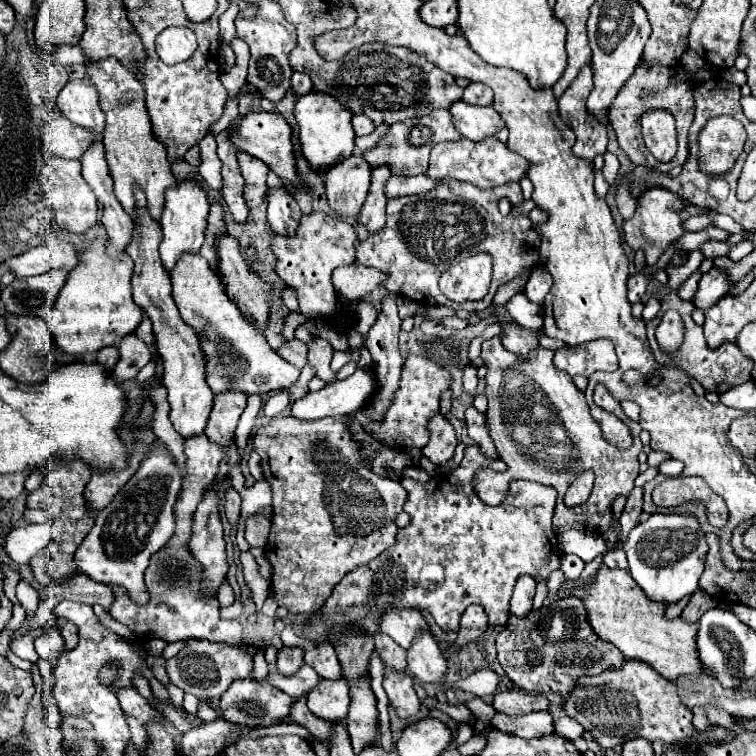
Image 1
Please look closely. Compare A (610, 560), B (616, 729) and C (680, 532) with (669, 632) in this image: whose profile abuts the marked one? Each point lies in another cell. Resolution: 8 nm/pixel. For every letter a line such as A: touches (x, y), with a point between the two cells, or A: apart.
A: touches (615, 568)
B: touches (651, 667)
C: touches (643, 590)

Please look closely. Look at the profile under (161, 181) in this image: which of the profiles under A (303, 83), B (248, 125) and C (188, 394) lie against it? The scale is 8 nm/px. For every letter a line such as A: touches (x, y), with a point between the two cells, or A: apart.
A: apart
B: apart
C: touches (146, 202)

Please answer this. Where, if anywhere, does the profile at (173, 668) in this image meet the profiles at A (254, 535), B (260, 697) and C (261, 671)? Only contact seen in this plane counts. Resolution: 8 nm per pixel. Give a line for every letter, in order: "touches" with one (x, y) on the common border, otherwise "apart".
A: apart
B: touches (231, 683)
C: touches (252, 661)

